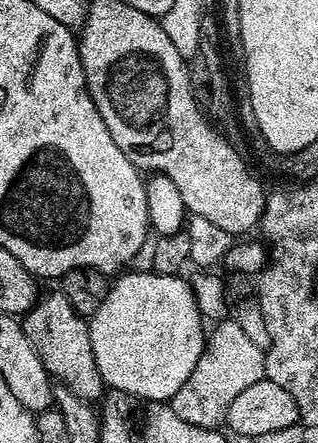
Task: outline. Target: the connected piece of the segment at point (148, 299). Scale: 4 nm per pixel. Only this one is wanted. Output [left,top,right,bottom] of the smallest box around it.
[88,272,206,404]

